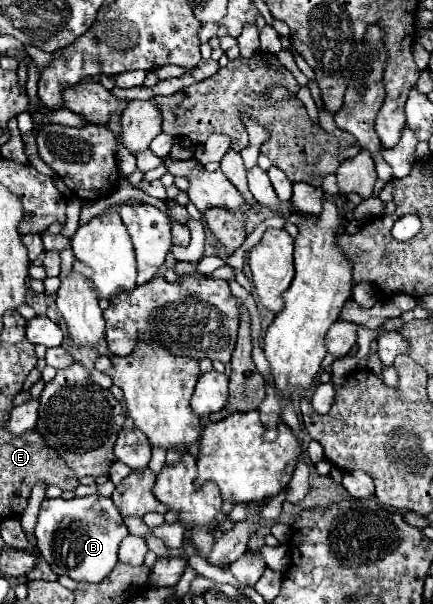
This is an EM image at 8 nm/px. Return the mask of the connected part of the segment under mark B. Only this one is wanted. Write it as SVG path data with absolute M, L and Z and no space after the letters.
M92 494L72 500L44 498L34 534L40 554L58 576L68 574L76 582L100 582L116 566L118 546L128 536L128 528L110 498Z

